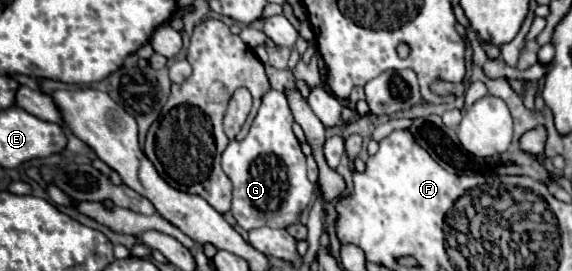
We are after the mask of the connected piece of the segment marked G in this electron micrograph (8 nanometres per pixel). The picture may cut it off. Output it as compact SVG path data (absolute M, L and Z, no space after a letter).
M272 89L262 97L260 111L258 111L248 135L242 141L232 139L222 153L222 169L234 185L234 199L232 199L230 211L234 215L234 219L238 221L238 225L246 231L256 229L256 227L264 227L264 225L288 227L300 219L300 213L308 207L308 203L312 199L314 185L306 177L306 157L304 157L300 143L292 131L292 123L294 123L294 117L288 107L286 95Z

